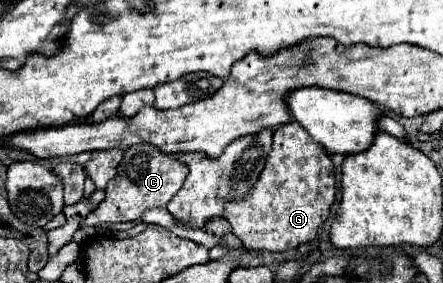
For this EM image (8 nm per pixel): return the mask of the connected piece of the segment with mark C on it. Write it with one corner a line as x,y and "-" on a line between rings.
149,143
125,149
125,155
117,167
117,175
107,183
107,189
105,189
107,195
99,203
99,207
89,215
91,223
87,225
133,221
151,207
165,207
173,199
173,195
181,189
187,177
187,167
175,157
177,155
161,153
157,147

